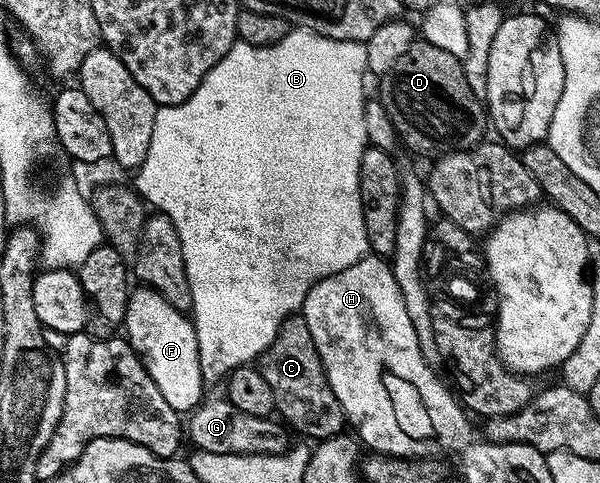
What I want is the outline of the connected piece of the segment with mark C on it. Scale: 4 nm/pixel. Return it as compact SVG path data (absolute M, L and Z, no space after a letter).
M303 315L287 317L280 324L274 343L259 358L258 368L273 391L275 412L293 432L321 441L339 436L345 430L344 412L326 379L322 359L314 347L314 339L310 339L310 327L306 327Z

